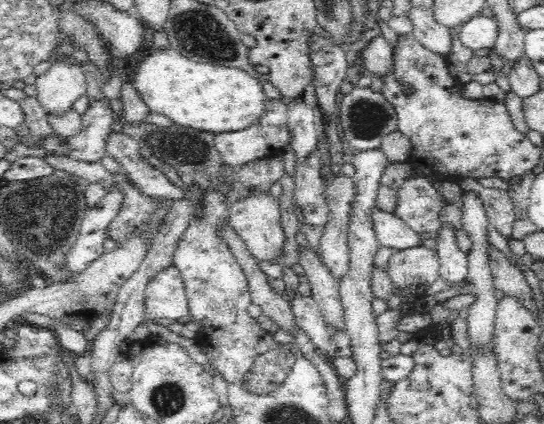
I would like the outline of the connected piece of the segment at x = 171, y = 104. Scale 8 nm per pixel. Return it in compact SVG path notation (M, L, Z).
M172 48L150 49L132 85L153 113L165 115L181 127L215 134L245 131L265 115L268 98L256 77L235 67L187 59Z

